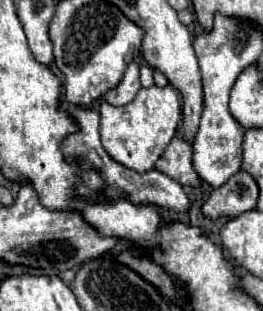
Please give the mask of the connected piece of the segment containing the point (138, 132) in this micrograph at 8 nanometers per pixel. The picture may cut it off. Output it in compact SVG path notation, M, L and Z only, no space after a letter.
M167 84L165 88L151 86L141 88L133 102L125 106L111 106L109 102L101 102L101 142L105 152L119 164L135 170L147 172L155 168L155 162L163 154L165 146L177 134L179 120L181 120L181 98L177 88Z

